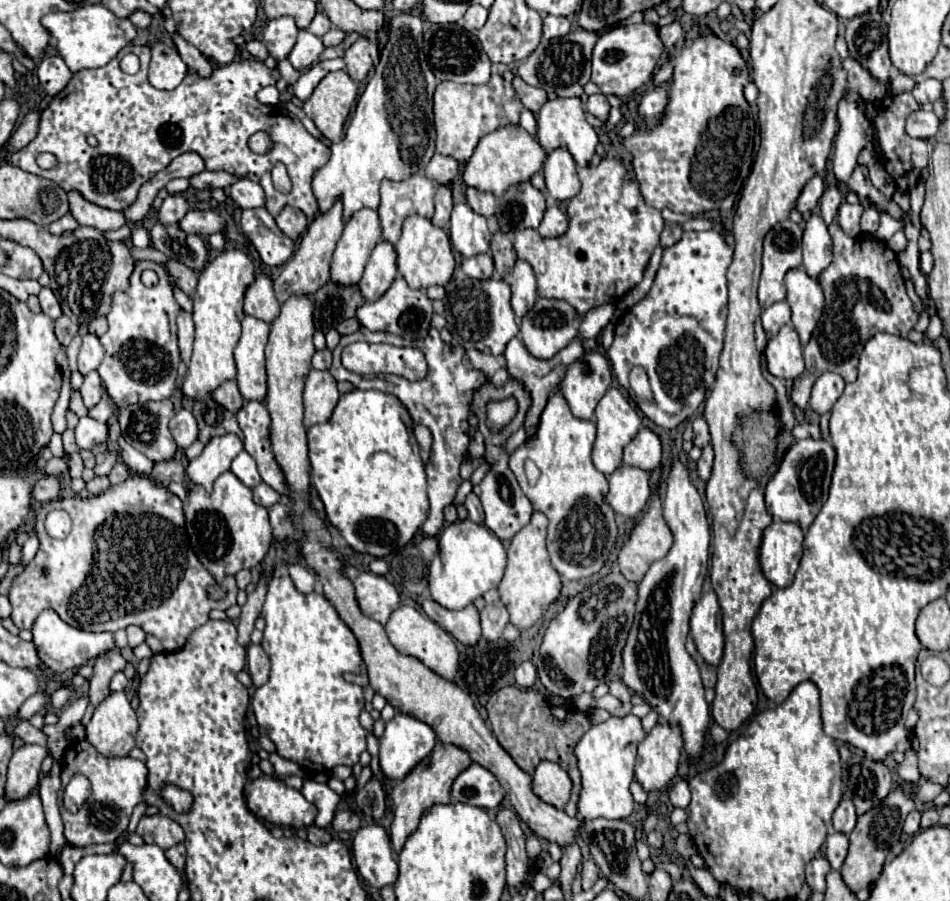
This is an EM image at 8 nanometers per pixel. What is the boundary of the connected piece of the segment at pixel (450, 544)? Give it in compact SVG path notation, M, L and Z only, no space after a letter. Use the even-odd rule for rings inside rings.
M456 520L444 526L438 538L438 550L440 552L430 564L428 588L432 598L448 610L460 610L472 604L486 590L496 588L500 584L500 578L504 576L506 550L500 538L494 532L490 534L482 524L474 524L470 520Z

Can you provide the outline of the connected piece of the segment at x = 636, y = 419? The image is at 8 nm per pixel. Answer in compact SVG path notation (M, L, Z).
M610 388L602 396L594 414L596 414L598 434L596 434L596 442L594 442L594 450L592 450L592 462L604 476L610 476L622 464L622 450L638 434L642 420L618 388Z

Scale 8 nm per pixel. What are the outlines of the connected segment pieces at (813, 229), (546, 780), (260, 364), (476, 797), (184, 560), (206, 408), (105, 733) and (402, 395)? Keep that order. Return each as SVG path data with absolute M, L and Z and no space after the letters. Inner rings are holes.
M812 214L806 220L804 238L802 238L802 252L804 252L804 268L808 276L818 278L824 266L832 262L832 240L824 220Z
M544 760L536 766L536 772L532 776L532 788L536 796L540 796L544 802L562 810L570 798L572 780L556 762Z
M248 316L242 320L242 336L234 350L238 368L238 386L246 400L262 402L266 396L264 348L268 342L270 324Z
M480 764L468 766L452 784L452 802L496 808L504 798L500 782Z
M132 474L126 482L114 484L98 496L84 500L52 500L44 504L36 514L36 536L40 540L38 554L24 572L14 578L8 596L12 604L10 618L18 628L32 628L38 614L52 608L70 626L74 626L76 620L78 626L88 632L116 632L130 624L138 624L146 634L156 636L164 644L166 652L176 652L186 644L192 630L210 620L210 610L226 610L236 604L238 586L234 576L226 576L222 580L222 586L228 590L224 600L214 602L208 598L206 586L216 584L216 580L188 544L182 502L150 476ZM54 508L66 510L72 518L72 530L64 540L54 540L44 530L44 518Z
M212 396L194 402L192 414L198 420L198 428L200 428L198 438L202 444L206 444L212 436L222 436L228 432L242 436L238 422L236 422L236 414L232 414L230 410L214 402Z
M112 692L94 708L92 720L86 726L86 738L104 756L128 756L136 746L136 730L136 712L128 696Z
M360 328L358 332L350 334L350 336L342 336L340 344L334 348L334 362L330 366L330 374L342 382L352 382L356 388L378 388L378 390L384 390L384 392L392 392L410 412L410 416L414 418L416 424L424 424L428 426L428 430L432 432L432 438L434 438L434 444L432 444L432 454L430 454L430 462L426 464L426 476L428 476L428 500L430 500L430 514L428 514L428 520L424 522L422 530L428 534L428 536L438 536L438 532L442 530L444 526L444 506L452 504L454 500L454 494L456 494L456 488L462 484L462 478L458 474L460 470L460 464L462 460L466 458L468 454L468 414L470 414L470 402L472 402L472 394L476 388L480 388L484 382L486 382L486 374L482 374L480 370L476 370L468 356L466 356L466 350L462 346L456 346L456 344L446 344L442 338L440 338L440 332L436 328L430 328L428 335L423 340L416 342L417 348L420 348L422 352L426 352L426 360L428 360L428 366L430 366L430 374L428 378L420 380L420 382L410 382L402 376L392 376L392 374L386 374L386 376L376 376L376 378L364 378L364 376L356 376L348 370L344 370L342 362L340 362L340 354L342 354L342 348L348 346L350 342L356 342L356 340L370 340L370 342L378 342L378 340L372 340L372 338L386 338L386 342L390 344L400 344L400 336L394 336L390 332L370 332L370 330L364 330Z

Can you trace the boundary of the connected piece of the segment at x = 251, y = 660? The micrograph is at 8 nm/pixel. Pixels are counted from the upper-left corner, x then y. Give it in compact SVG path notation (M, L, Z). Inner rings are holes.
M248 646L248 670L252 676L252 682L256 688L264 686L268 682L268 672L270 672L270 660L264 654L262 646Z

